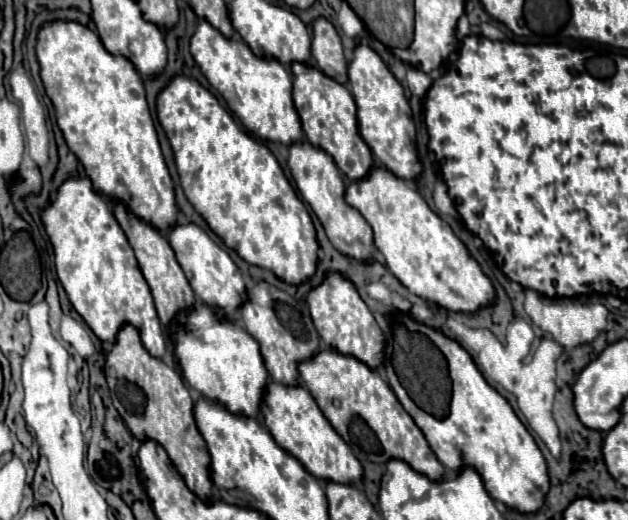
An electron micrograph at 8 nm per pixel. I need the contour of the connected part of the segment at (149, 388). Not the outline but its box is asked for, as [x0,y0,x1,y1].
[104,324,212,500]

